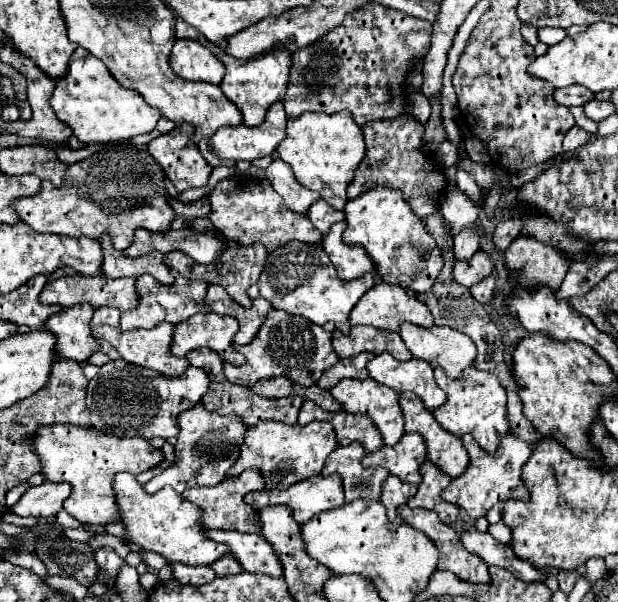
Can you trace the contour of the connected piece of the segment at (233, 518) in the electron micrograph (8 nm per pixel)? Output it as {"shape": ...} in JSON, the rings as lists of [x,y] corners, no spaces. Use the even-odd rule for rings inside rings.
{"shape":[[[250,469],[250,471],[244,471],[242,475],[230,477],[214,487],[186,489],[182,493],[182,497],[188,499],[190,503],[194,503],[198,509],[202,509],[200,523],[204,529],[234,529],[240,533],[250,533],[250,531],[258,531],[258,523],[248,521],[252,515],[256,515],[256,509],[250,507],[248,503],[244,503],[244,495],[250,491],[260,491],[260,489],[262,489],[262,477],[258,475],[258,471]]]}

